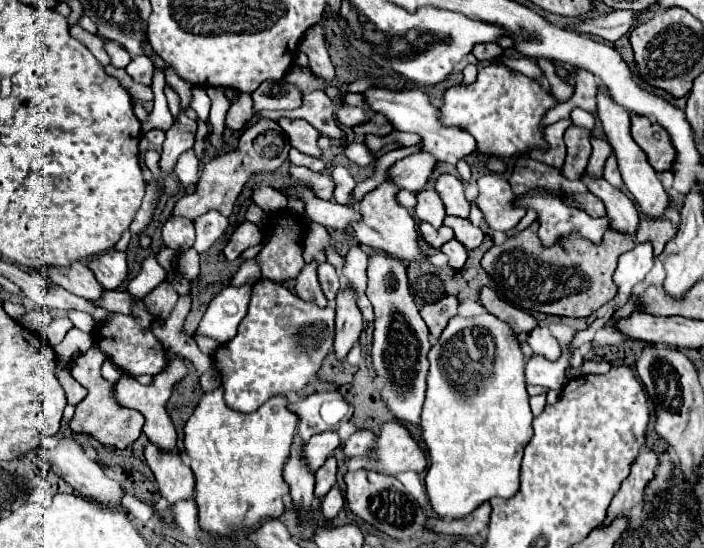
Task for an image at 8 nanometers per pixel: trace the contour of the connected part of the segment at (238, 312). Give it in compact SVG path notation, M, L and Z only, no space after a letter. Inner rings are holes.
M252 283L240 287L224 287L210 303L204 319L198 325L198 331L206 337L216 339L218 343L228 343L248 313Z

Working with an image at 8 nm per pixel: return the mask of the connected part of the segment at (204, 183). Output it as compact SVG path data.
M260 117L254 125L250 125L250 127L244 129L244 133L242 133L242 137L240 137L240 145L238 145L238 149L236 149L234 153L226 153L226 155L216 157L214 161L208 161L208 163L204 165L202 173L200 173L202 177L200 177L200 183L198 183L196 193L194 193L194 195L184 195L184 197L180 197L178 203L176 203L176 207L174 207L174 215L182 215L182 217L188 217L188 219L194 221L196 217L204 215L206 211L216 209L216 211L220 211L222 215L230 217L230 213L232 213L232 209L234 209L234 201L238 199L242 187L250 181L250 177L252 177L254 173L274 173L274 171L288 159L288 149L290 149L290 145L288 145L286 149L282 149L282 153L280 153L278 157L274 157L274 159L260 159L260 157L254 153L254 149L252 149L254 139L256 139L260 133L268 131L268 129L280 131L280 127L278 127L276 121L272 121L272 119L262 119L262 117Z

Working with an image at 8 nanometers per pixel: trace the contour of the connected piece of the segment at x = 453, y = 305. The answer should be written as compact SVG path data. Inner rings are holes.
M444 297L432 305L424 305L420 309L420 315L430 329L430 335L438 339L440 333L444 331L444 327L448 325L448 321L456 315L456 311L458 311L458 299L456 297Z

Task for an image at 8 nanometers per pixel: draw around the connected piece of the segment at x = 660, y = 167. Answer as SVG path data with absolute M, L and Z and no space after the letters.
M632 117L632 137L644 149L650 165L658 173L672 171L676 151L672 151L672 141L668 139L668 131L664 131L664 127L646 117Z

